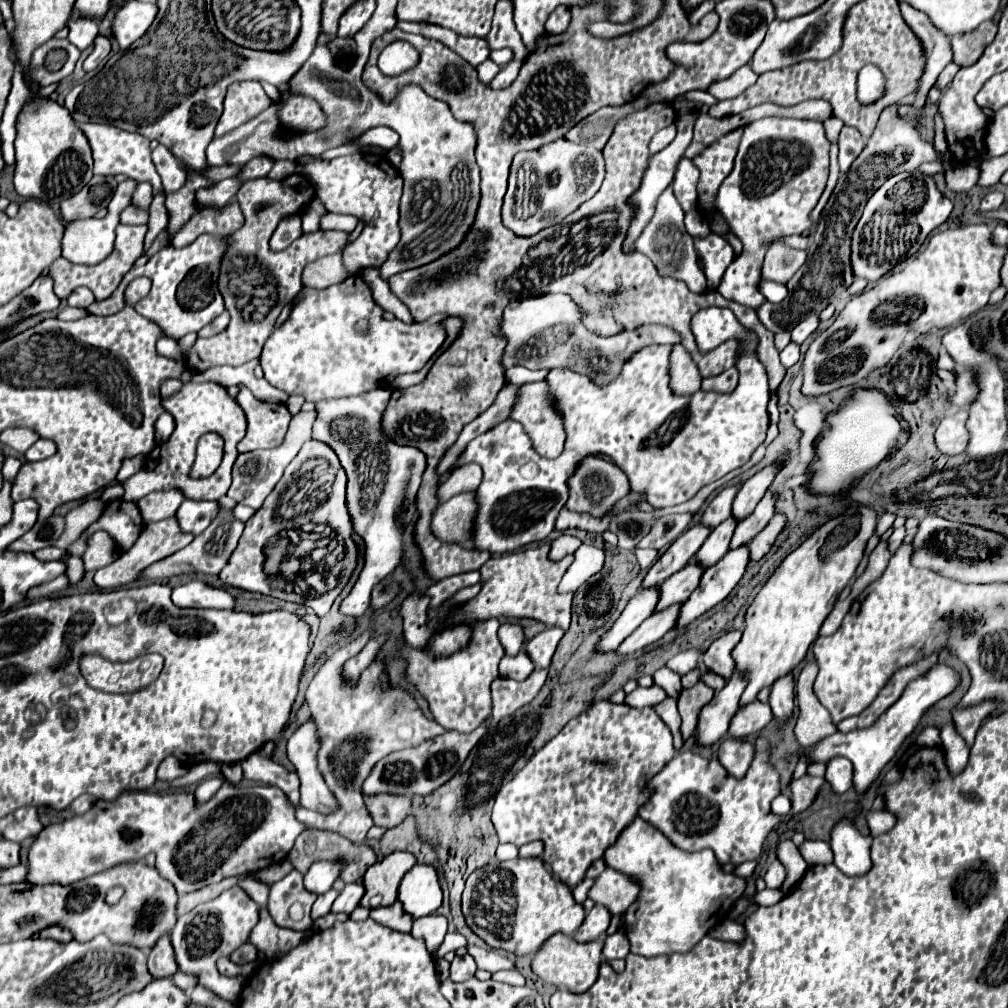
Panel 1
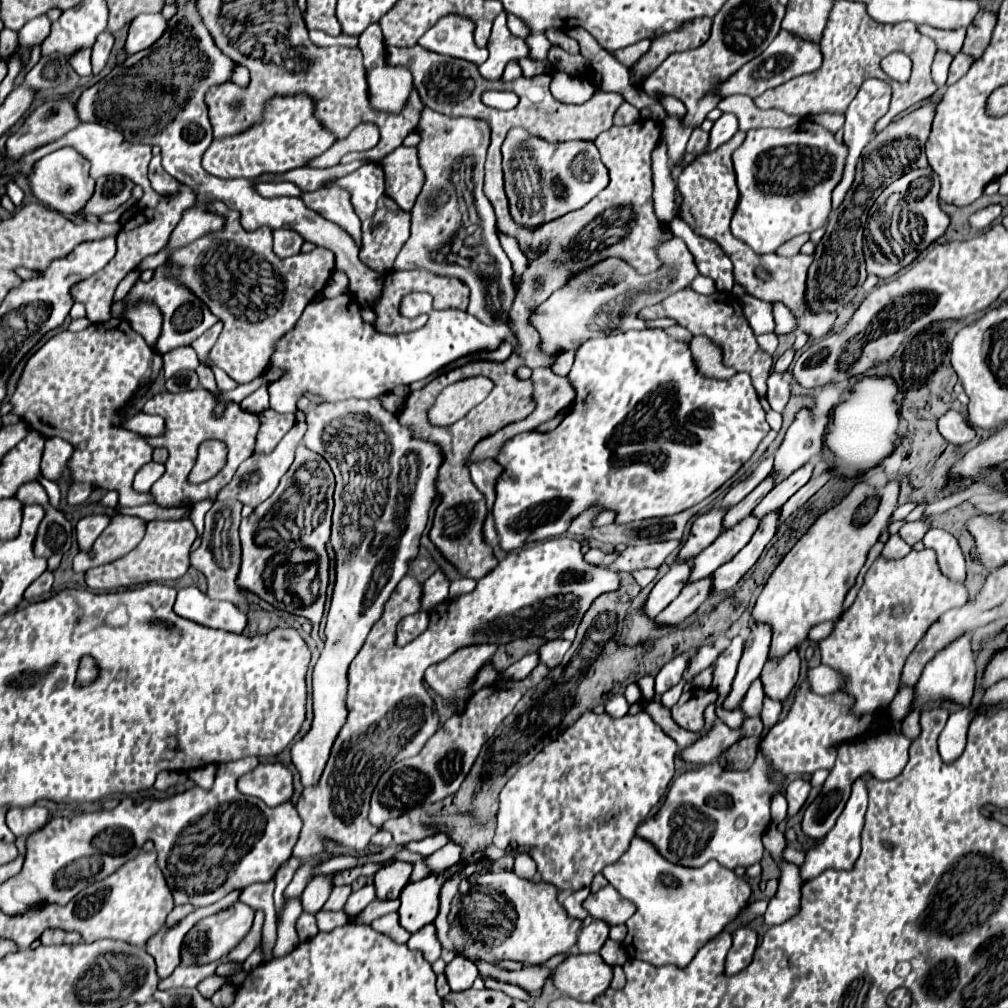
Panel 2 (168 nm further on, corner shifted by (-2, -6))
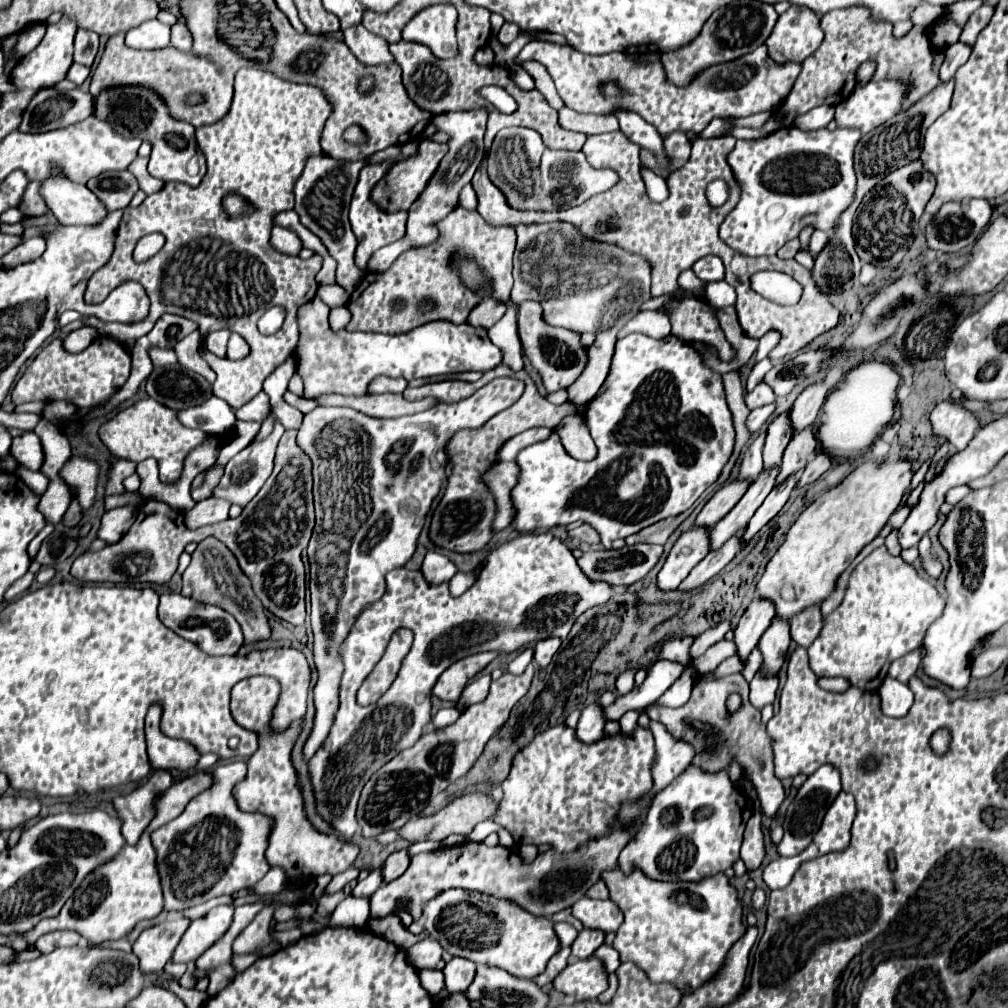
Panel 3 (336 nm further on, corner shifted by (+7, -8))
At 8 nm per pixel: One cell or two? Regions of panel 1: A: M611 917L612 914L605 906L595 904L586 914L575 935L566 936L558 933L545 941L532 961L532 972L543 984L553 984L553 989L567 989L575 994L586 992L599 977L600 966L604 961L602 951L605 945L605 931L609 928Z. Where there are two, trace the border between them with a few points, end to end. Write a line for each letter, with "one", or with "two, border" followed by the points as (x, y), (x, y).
A: two, border (572, 936), (576, 941), (580, 942), (590, 941), (601, 936), (604, 937)

